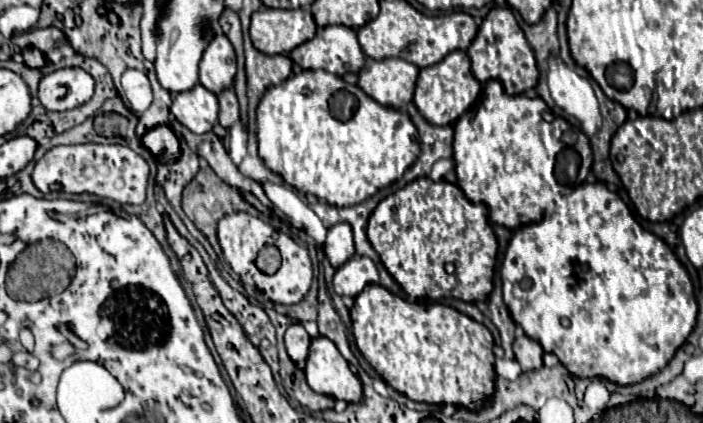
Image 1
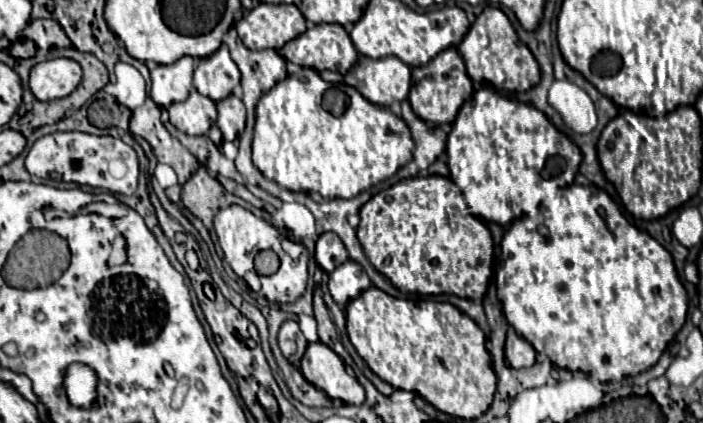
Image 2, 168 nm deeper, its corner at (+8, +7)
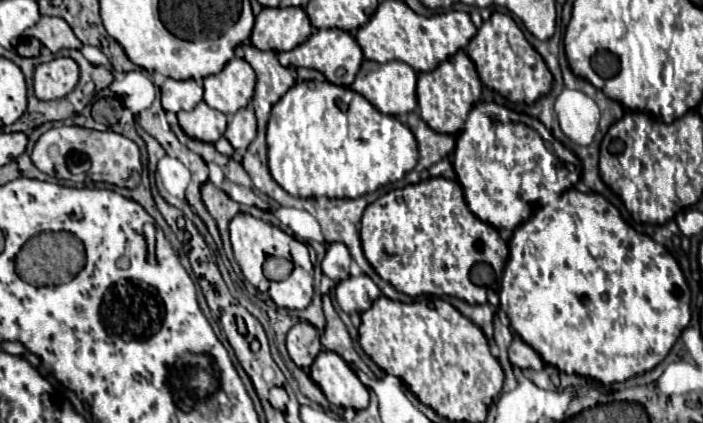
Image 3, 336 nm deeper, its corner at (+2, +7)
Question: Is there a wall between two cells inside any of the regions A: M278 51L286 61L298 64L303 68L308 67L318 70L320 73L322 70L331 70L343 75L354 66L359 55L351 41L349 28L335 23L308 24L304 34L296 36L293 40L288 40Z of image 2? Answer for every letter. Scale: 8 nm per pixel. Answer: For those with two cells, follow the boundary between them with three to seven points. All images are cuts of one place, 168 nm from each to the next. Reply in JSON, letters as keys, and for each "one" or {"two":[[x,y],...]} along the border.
{"A":"one"}

